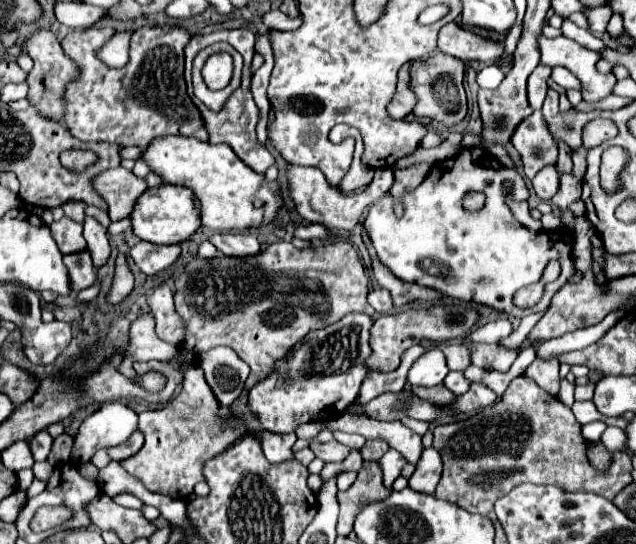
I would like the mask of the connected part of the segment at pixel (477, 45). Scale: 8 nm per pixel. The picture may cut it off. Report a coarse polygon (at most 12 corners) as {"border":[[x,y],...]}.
{"border":[[456,23],[440,29],[438,49],[460,61],[490,65],[502,43]]}

